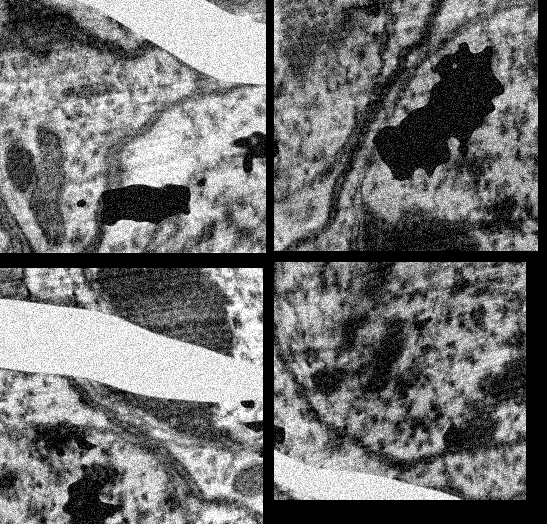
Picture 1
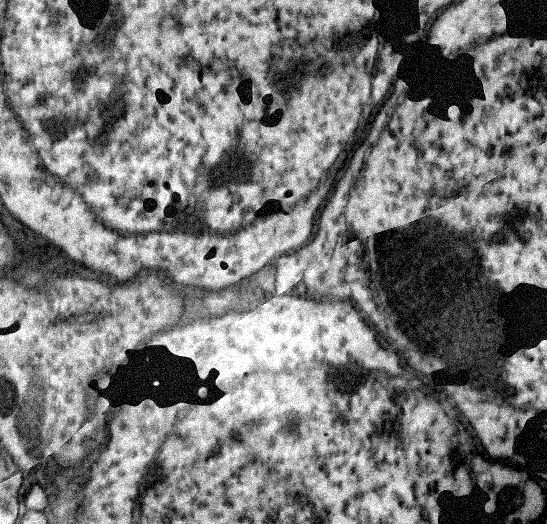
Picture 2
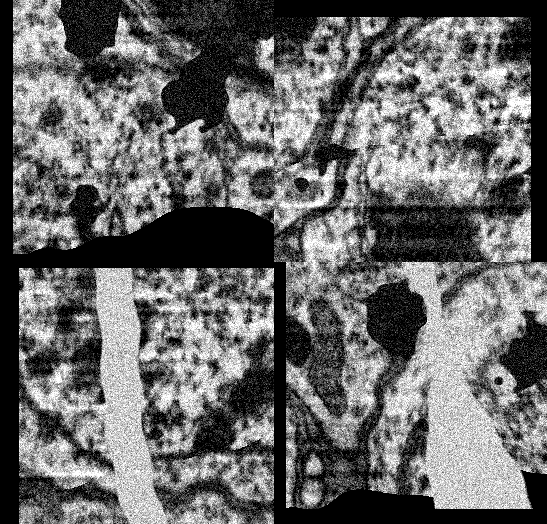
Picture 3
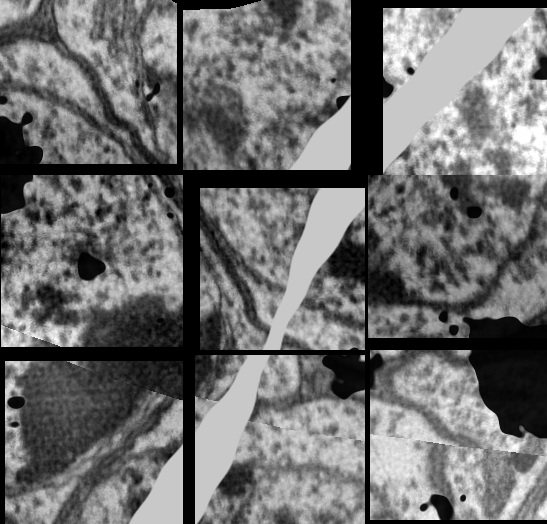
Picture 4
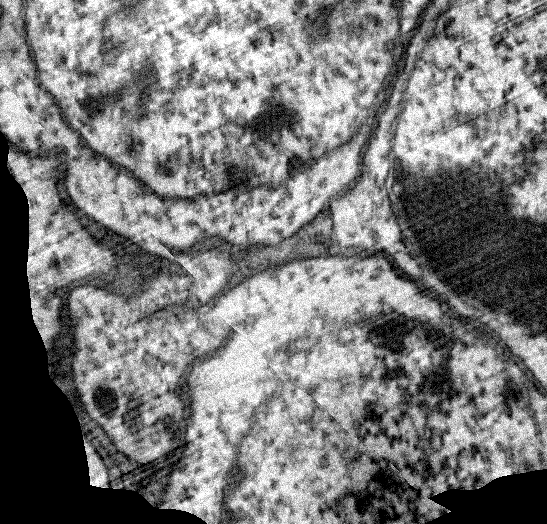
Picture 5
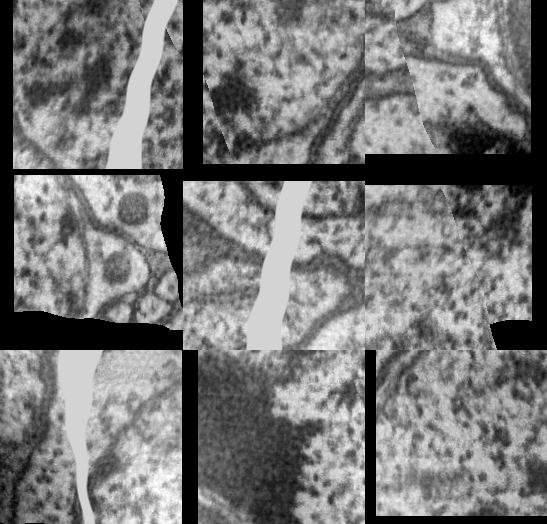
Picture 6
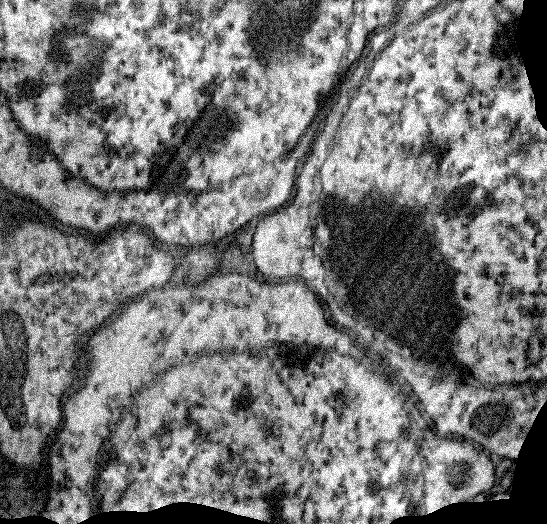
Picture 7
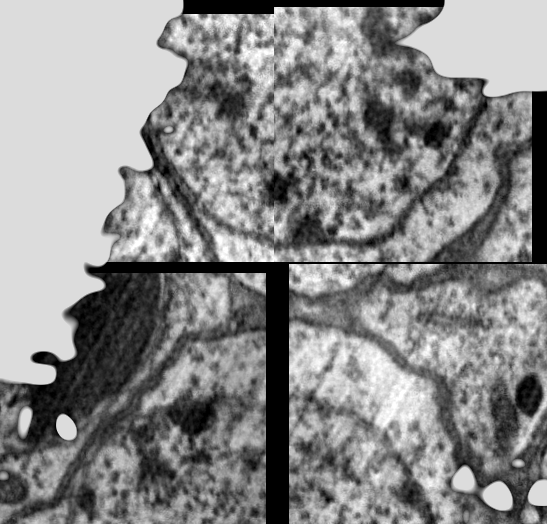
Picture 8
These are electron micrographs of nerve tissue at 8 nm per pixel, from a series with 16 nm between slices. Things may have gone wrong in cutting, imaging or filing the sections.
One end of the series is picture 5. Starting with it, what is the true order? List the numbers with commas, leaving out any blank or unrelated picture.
5, 6, 8, 2, 4, 1, 3, 7

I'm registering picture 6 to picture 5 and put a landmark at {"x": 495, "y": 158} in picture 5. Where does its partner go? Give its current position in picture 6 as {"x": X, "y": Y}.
{"x": 262, "y": 355}

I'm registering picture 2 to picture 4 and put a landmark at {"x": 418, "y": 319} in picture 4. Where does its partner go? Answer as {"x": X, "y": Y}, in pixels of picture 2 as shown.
{"x": 160, "y": 247}

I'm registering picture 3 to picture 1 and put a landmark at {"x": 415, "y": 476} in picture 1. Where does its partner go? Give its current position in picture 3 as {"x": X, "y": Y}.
{"x": 187, "y": 467}

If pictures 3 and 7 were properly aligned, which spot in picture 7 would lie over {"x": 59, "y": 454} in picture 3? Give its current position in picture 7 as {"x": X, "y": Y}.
{"x": 47, "y": 177}

